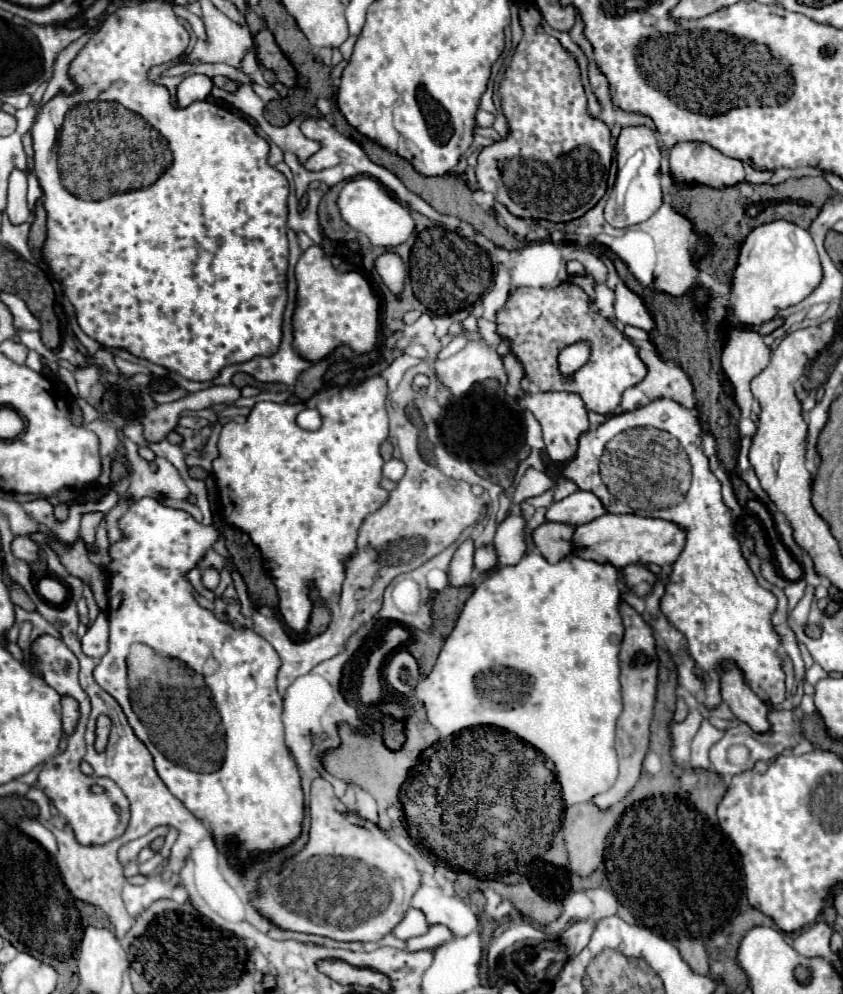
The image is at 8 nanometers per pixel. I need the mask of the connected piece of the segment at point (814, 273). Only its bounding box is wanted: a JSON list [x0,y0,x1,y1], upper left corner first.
[730,221,824,327]

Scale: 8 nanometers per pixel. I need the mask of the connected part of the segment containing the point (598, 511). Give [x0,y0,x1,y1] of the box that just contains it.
[546,491,606,525]

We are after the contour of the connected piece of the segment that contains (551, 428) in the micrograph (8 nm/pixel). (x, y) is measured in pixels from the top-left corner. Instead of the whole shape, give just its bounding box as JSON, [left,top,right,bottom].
[520,393,588,463]

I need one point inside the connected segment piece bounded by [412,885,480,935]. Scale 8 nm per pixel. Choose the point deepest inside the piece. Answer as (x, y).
(455, 914)

